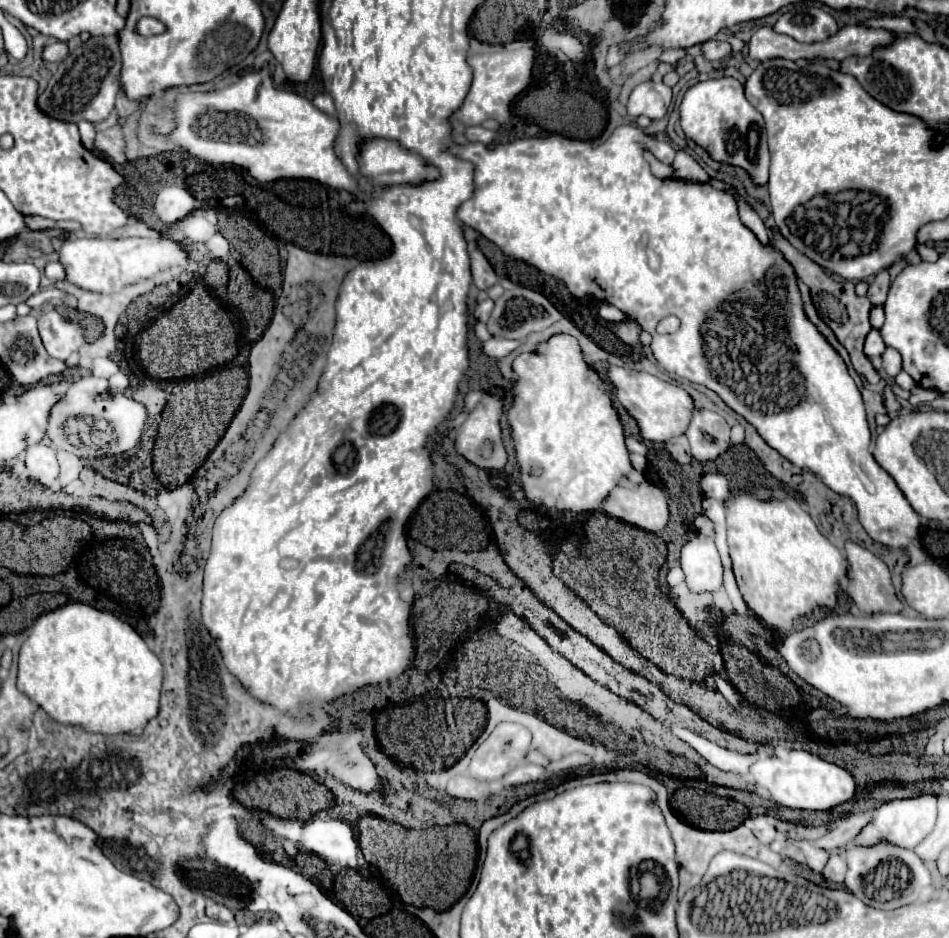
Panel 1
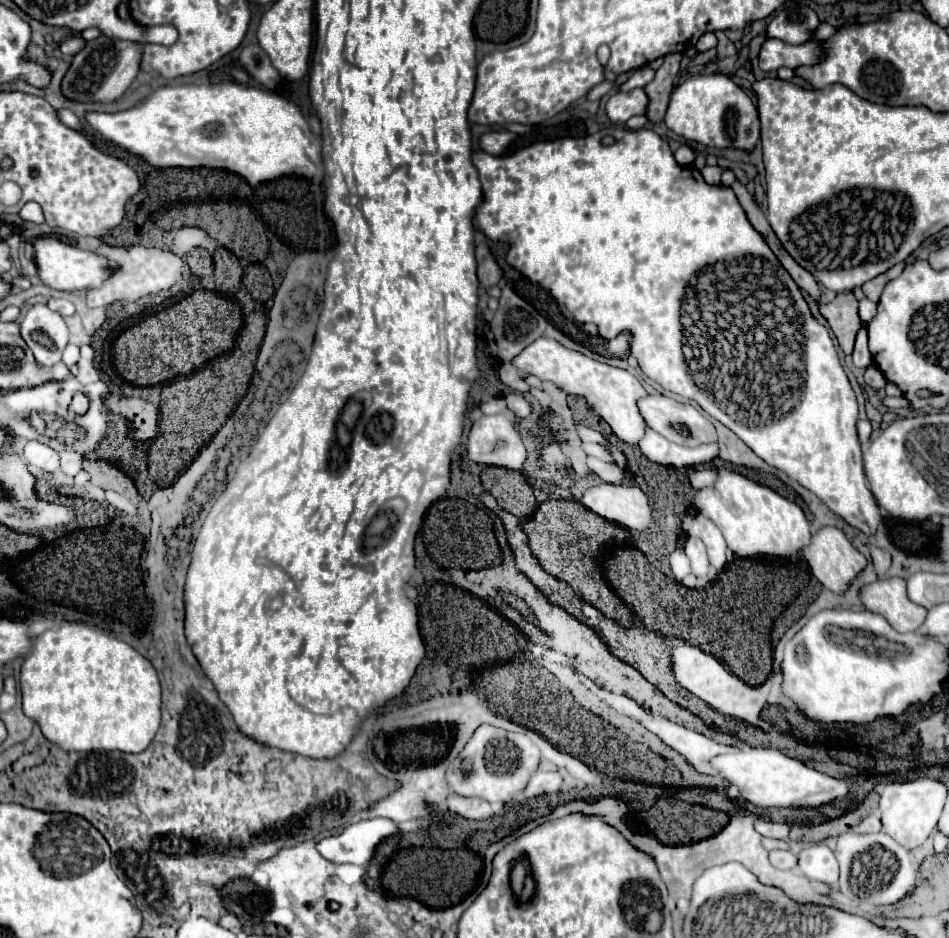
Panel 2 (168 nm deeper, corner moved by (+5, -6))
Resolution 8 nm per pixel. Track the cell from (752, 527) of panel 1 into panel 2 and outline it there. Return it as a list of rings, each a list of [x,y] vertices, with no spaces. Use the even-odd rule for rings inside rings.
[[[721,469],[715,487],[701,489],[695,497],[697,509],[707,515],[723,533],[735,559],[745,557],[777,557],[797,559],[801,549],[811,543],[811,529],[803,509],[739,473]]]

